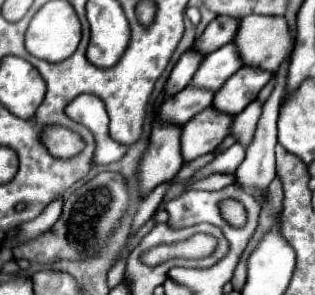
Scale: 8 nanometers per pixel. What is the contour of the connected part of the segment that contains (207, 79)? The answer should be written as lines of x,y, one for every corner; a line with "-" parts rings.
226,44
206,56
202,68
198,68
198,76
194,76
190,84
218,90
234,72
238,72
238,68
242,68
242,64
244,62
238,54
236,44

